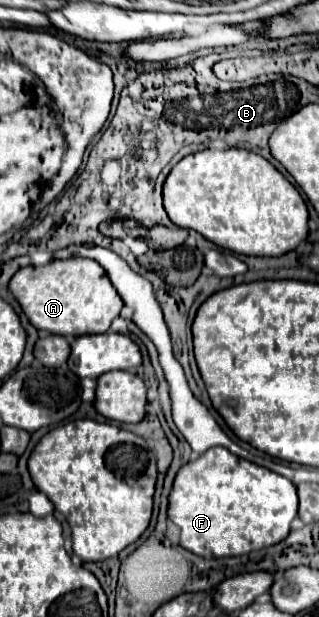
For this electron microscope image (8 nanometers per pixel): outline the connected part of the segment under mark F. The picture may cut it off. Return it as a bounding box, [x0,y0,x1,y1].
[169,447,299,557]

